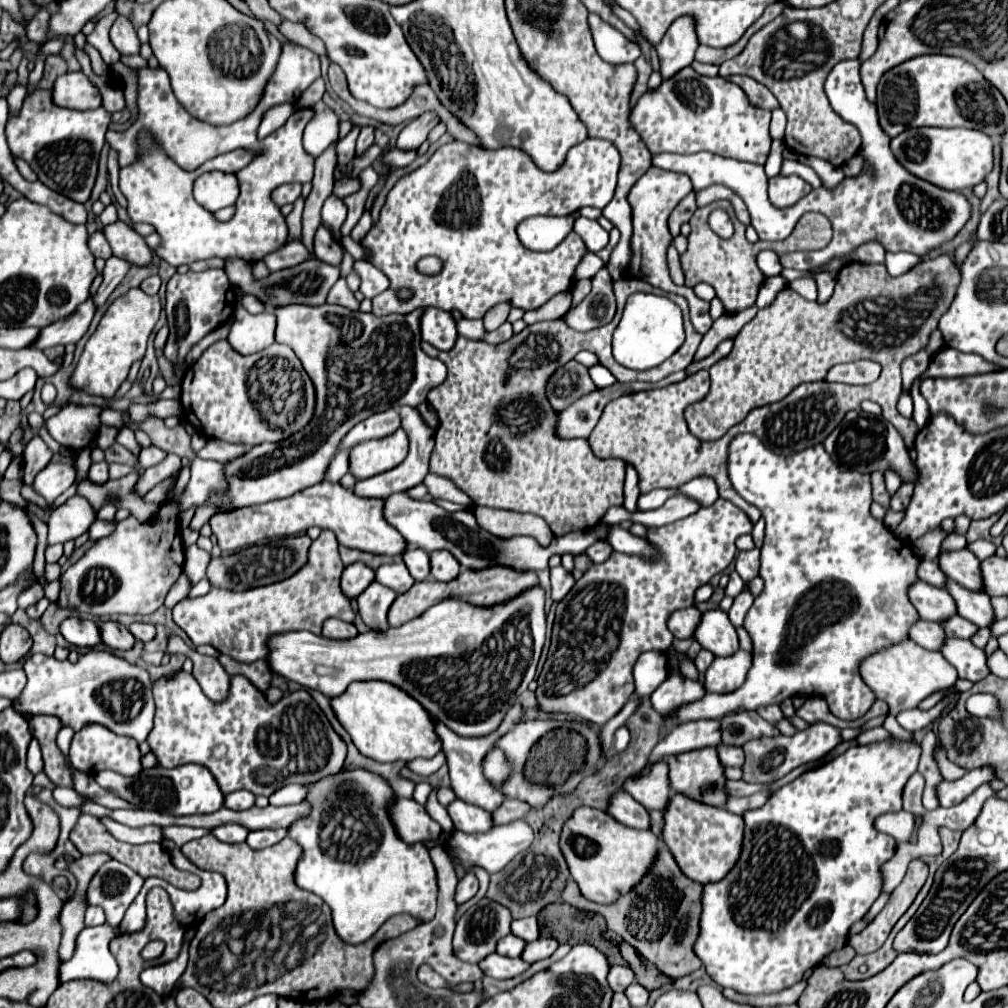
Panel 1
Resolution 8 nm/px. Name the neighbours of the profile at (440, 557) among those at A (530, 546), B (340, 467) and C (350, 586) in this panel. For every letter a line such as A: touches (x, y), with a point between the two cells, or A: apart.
A: touches (450, 553)
B: apart
C: apart

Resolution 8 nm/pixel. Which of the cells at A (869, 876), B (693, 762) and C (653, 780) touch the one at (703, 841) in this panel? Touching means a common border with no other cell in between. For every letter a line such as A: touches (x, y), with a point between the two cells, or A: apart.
A: touches (737, 859)
B: touches (697, 801)
C: touches (667, 803)

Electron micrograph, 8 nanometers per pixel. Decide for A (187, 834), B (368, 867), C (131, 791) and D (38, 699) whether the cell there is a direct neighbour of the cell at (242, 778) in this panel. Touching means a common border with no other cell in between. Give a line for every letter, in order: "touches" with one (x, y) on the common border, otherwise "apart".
A: apart
B: touches (324, 775)
C: touches (199, 764)
D: touches (154, 711)

